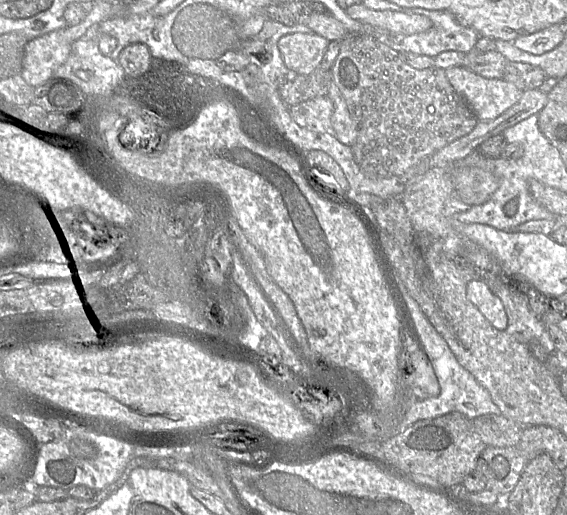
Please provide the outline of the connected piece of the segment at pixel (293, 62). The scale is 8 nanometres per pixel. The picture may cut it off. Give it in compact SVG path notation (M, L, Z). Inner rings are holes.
M289 33L278 42L286 67L294 73L309 75L322 62L329 40L317 33Z

